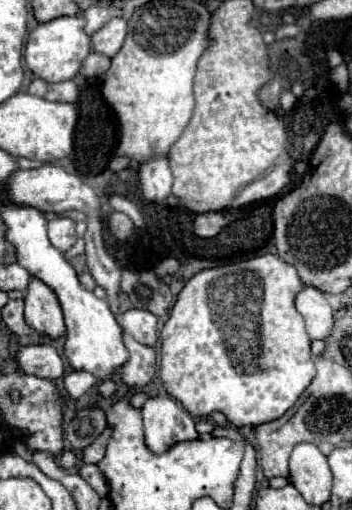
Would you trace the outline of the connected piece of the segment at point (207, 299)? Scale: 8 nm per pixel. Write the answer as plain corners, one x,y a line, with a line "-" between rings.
271,253
253,257
247,261
223,265
223,267
203,269
203,271
195,273
185,283
181,293
177,295
177,301
171,309
171,315
161,329
161,371
159,371
159,375
161,375
161,381
167,389
167,393
171,397
175,397
177,401
181,401
183,407
193,417
203,417
203,415
209,415
213,411
221,411
227,417
227,421
235,427
261,425
261,423
279,419
299,399
299,395
309,387
311,379
315,377
315,363
311,359
311,339
305,333
305,321
301,319
301,315
295,309
295,295
297,295
297,291
303,291
303,289
305,289
305,283
301,283
301,275
297,275
297,269
293,265
285,263
279,255
271,255

